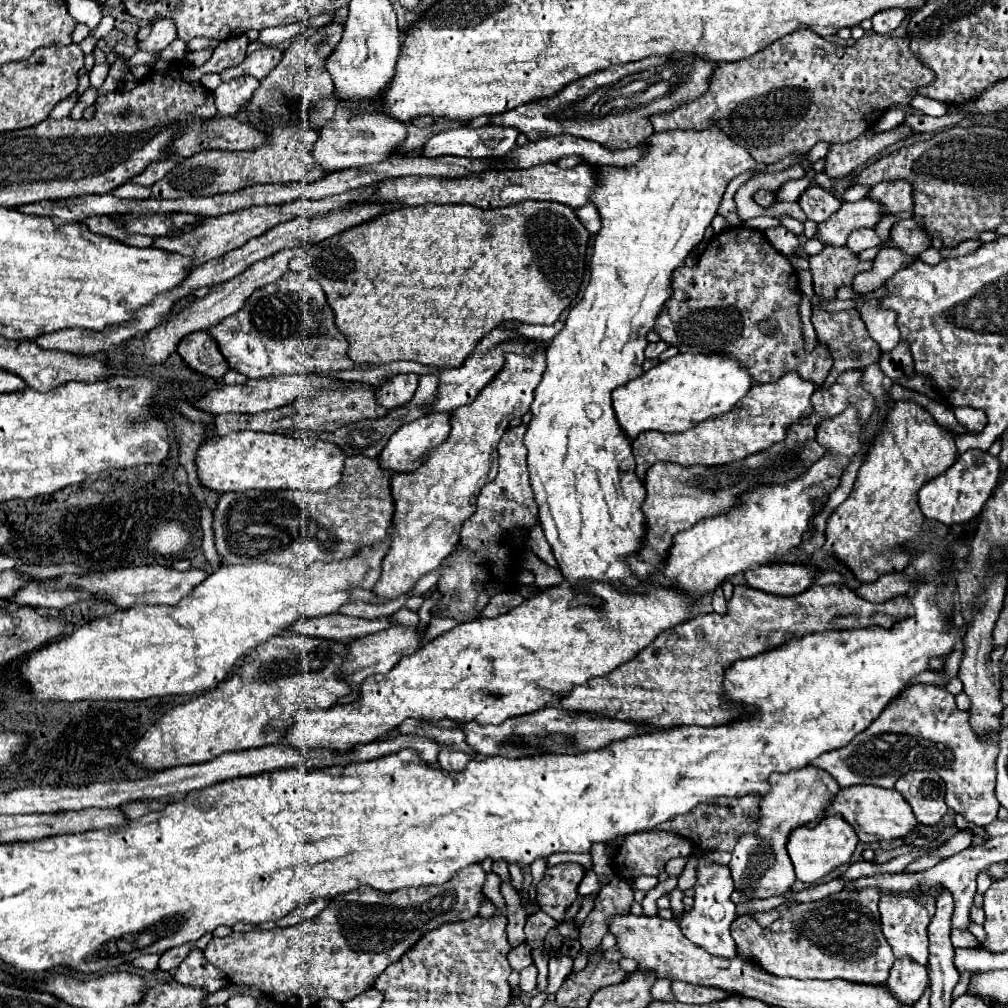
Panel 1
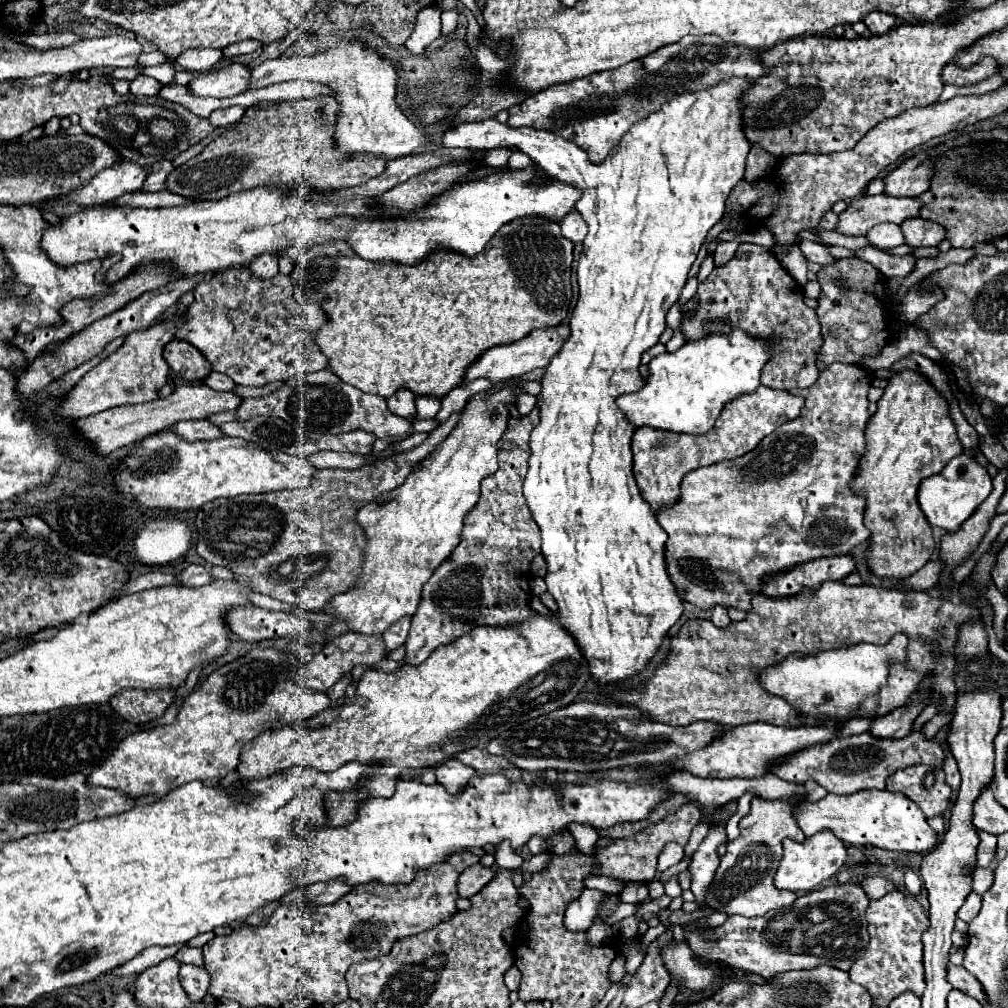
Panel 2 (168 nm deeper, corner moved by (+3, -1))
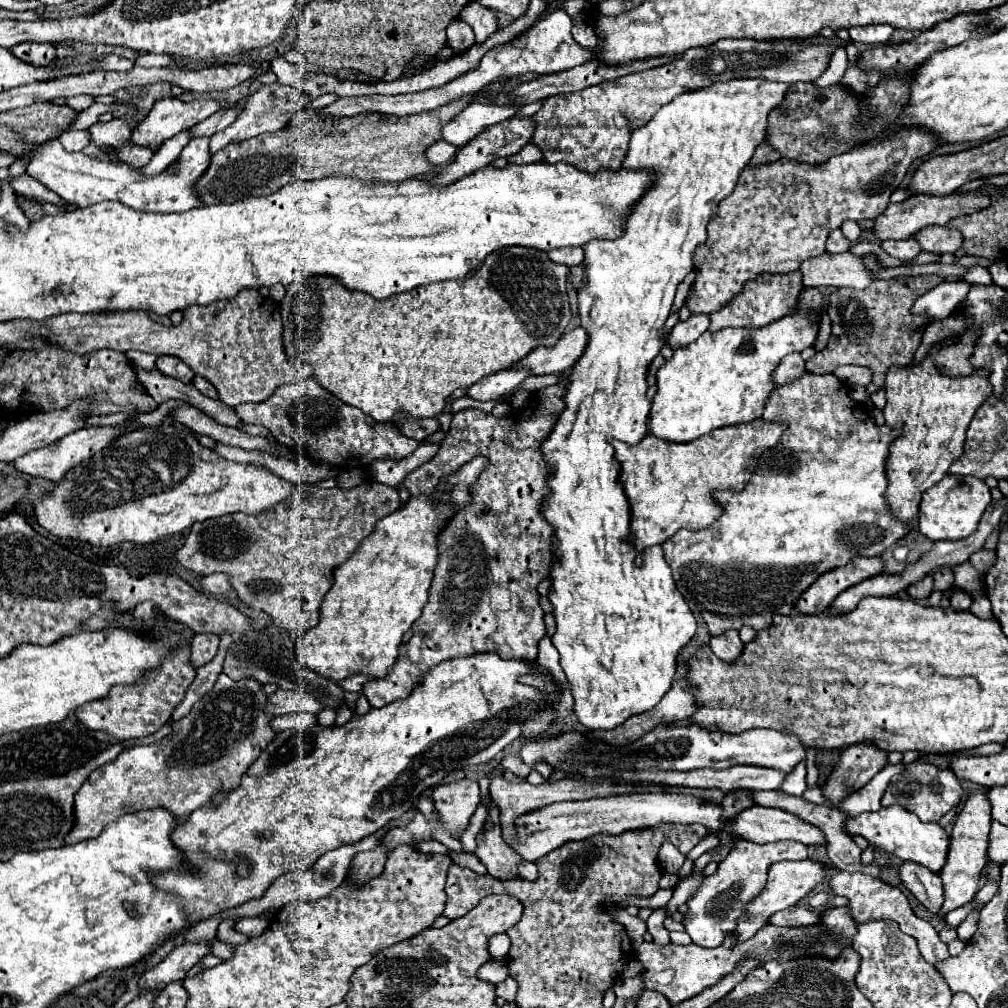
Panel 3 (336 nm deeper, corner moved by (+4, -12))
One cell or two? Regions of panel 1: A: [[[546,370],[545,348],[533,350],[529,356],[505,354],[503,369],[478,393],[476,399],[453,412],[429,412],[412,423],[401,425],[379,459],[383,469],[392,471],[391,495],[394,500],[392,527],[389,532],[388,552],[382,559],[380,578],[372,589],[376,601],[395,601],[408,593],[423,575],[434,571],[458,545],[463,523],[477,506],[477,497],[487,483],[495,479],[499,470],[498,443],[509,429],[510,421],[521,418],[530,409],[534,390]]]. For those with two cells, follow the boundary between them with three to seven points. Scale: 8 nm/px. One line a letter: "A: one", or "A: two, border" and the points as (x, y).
A: two, border (451, 412), (450, 430), (445, 439), (434, 446), (416, 467), (406, 472), (393, 472)

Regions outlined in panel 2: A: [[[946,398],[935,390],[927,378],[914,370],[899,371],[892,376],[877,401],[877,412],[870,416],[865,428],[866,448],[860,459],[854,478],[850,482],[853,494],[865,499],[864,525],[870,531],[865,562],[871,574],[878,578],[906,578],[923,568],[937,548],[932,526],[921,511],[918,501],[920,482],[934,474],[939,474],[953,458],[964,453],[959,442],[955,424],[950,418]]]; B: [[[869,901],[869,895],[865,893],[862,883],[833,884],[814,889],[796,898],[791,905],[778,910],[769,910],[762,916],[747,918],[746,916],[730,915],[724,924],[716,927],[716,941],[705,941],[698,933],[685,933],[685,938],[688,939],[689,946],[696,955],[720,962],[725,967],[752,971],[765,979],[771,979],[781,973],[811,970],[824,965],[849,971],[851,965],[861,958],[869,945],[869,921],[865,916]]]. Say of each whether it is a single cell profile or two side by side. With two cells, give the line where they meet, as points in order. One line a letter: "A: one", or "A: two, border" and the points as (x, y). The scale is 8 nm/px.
A: one
B: one

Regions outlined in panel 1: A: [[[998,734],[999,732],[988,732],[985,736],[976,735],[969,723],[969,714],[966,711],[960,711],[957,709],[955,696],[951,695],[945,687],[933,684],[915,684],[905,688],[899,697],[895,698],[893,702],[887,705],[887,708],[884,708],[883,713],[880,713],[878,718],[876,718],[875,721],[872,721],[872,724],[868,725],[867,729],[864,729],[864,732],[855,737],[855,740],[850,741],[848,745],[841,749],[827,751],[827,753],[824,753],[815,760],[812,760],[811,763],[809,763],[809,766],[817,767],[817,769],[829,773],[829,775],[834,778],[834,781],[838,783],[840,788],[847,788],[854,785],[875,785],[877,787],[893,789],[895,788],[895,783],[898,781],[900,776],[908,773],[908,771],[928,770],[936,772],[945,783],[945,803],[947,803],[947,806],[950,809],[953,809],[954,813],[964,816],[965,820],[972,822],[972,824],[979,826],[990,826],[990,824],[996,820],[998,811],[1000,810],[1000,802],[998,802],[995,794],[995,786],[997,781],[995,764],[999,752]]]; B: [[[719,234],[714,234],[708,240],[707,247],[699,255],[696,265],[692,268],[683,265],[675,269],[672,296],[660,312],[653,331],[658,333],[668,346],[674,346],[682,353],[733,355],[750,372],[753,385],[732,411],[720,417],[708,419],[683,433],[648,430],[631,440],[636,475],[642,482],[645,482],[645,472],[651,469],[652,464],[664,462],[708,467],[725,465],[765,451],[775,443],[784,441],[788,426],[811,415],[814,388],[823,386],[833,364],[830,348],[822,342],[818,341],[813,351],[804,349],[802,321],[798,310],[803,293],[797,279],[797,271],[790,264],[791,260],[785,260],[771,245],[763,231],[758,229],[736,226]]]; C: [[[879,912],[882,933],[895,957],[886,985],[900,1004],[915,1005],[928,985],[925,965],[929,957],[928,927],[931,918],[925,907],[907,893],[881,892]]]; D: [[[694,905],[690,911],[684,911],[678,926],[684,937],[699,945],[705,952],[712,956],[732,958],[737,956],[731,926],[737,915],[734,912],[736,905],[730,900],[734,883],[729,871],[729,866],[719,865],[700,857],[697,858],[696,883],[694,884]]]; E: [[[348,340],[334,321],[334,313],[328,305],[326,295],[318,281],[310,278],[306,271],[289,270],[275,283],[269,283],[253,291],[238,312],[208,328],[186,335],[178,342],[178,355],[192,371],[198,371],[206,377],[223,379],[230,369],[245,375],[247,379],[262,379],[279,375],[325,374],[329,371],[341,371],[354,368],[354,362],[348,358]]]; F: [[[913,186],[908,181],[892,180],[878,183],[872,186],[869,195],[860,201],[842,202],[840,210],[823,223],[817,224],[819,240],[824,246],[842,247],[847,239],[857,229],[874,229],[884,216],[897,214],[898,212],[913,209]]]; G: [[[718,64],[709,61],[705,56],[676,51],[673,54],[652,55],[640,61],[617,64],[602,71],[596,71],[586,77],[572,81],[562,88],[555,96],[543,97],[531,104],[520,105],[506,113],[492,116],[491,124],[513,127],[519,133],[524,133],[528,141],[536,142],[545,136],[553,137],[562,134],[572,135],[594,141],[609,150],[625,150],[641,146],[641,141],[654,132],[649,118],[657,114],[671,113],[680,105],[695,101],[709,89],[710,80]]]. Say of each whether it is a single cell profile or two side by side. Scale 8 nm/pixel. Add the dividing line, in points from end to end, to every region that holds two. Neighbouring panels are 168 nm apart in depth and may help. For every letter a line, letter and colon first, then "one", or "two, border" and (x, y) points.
A: one
B: two, border (753, 382), (775, 381), (785, 372), (793, 370), (802, 378), (809, 380), (815, 385)
C: two, border (895, 960), (900, 957), (907, 957), (924, 966)
D: one
E: two, border (207, 330), (207, 333), (217, 345), (219, 352), (230, 368)
F: two, border (867, 196), (879, 202), (885, 215)
G: one

